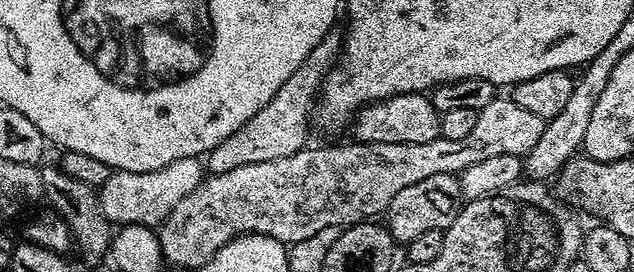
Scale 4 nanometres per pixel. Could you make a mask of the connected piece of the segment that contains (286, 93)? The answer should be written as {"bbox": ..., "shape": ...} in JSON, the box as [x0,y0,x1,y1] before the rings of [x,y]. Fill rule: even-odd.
{"bbox":[203,29,342,175],"shape":[[[330,29],[321,38],[319,45],[311,49],[303,65],[299,65],[299,69],[295,69],[295,73],[291,73],[291,77],[287,77],[283,85],[279,85],[279,93],[275,93],[275,97],[271,97],[271,101],[267,101],[267,105],[263,105],[263,109],[259,109],[255,117],[248,119],[242,127],[234,129],[231,137],[219,141],[219,145],[208,151],[203,159],[204,166],[212,174],[218,175],[239,165],[259,165],[259,161],[279,161],[279,157],[291,157],[291,153],[304,151],[307,146],[305,133],[309,129],[309,109],[312,105],[314,108],[315,98],[325,75],[337,62],[342,51],[342,32]]]}

